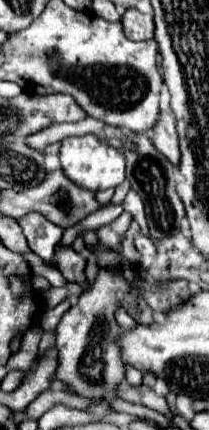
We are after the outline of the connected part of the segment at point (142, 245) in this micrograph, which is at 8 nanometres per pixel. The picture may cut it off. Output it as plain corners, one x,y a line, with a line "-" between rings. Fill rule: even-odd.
139,235
139,237
135,239
135,247
137,247
137,251
139,251
145,259
153,259
153,257
157,255
157,247
155,247
155,243
153,243
151,237

